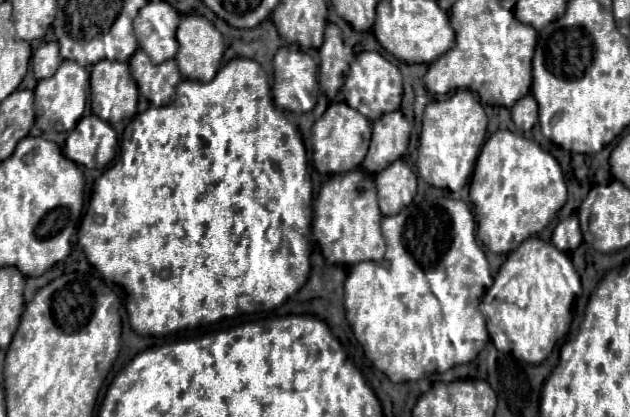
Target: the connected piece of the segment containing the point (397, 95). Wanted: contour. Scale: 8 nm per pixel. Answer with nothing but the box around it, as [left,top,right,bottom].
[342,52,403,120]

